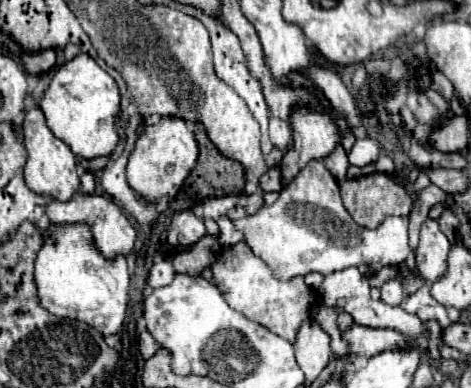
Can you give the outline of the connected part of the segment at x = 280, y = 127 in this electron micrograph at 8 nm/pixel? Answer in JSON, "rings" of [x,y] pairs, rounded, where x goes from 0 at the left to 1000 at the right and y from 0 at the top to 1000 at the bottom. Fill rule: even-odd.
{"rings":[[[577,302],[569,343],[573,343],[573,363],[582,369],[582,379],[590,379],[599,394],[607,394],[620,379],[620,332],[607,312]]]}

